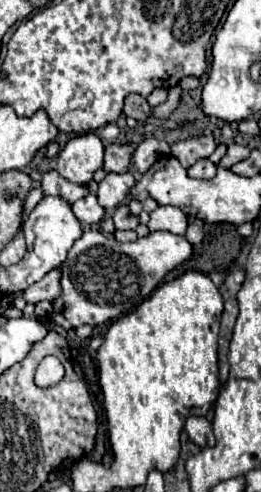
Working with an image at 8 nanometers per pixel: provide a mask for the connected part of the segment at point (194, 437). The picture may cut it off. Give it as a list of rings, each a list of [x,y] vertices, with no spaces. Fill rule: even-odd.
[[[201,416],[187,418],[185,430],[189,434],[189,440],[193,444],[197,444],[199,448],[207,448],[207,446],[213,446],[215,444],[213,428],[211,428],[211,422],[207,418],[201,418]]]

